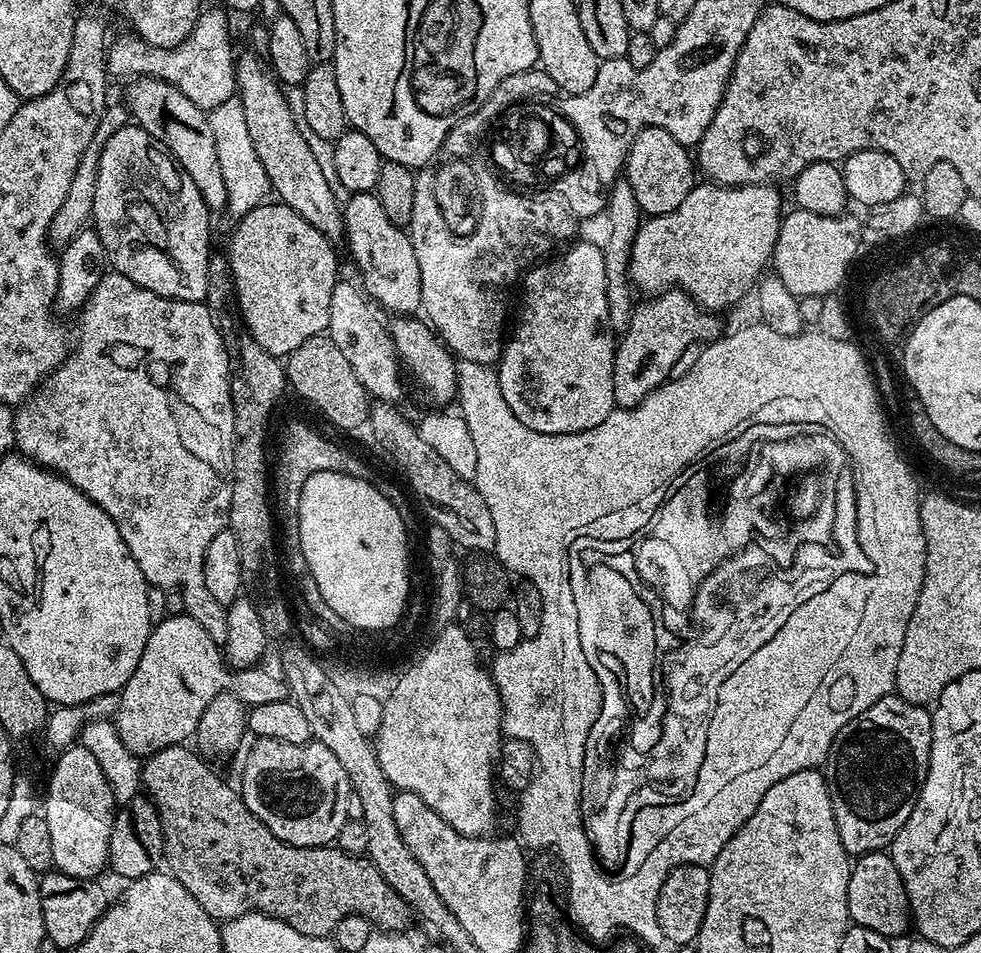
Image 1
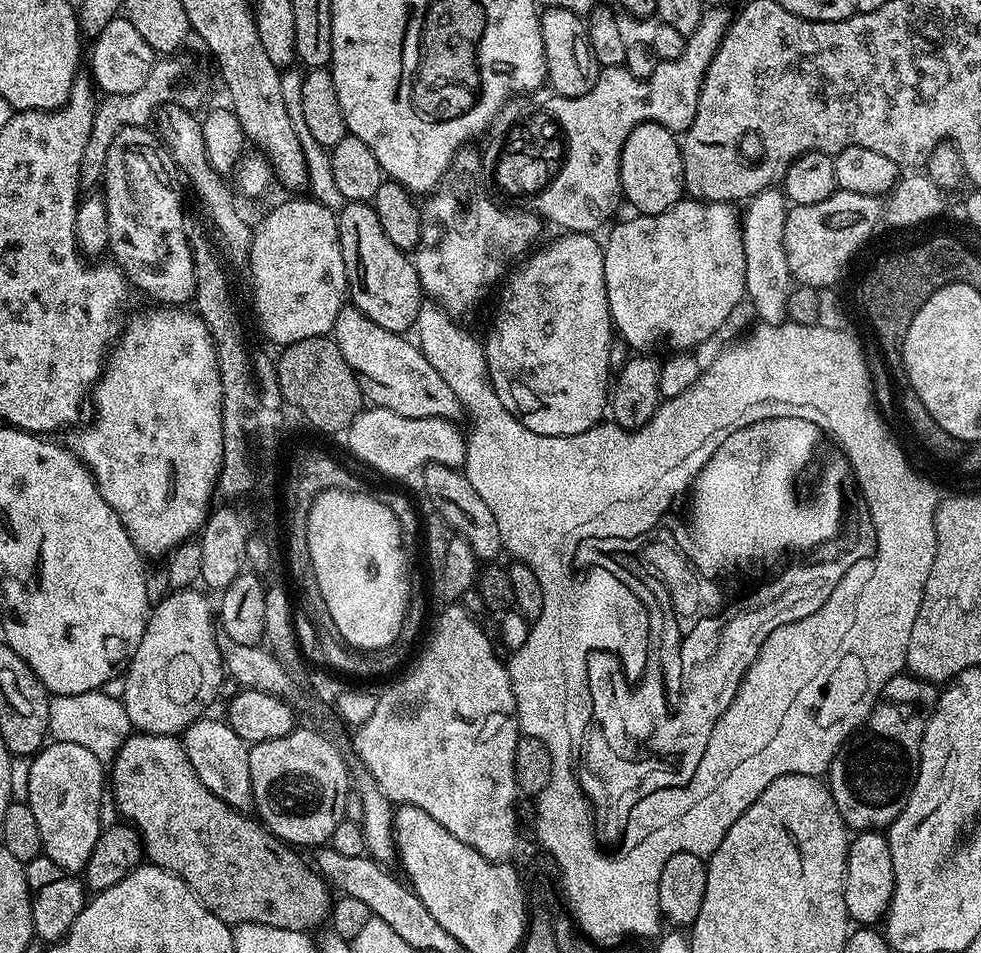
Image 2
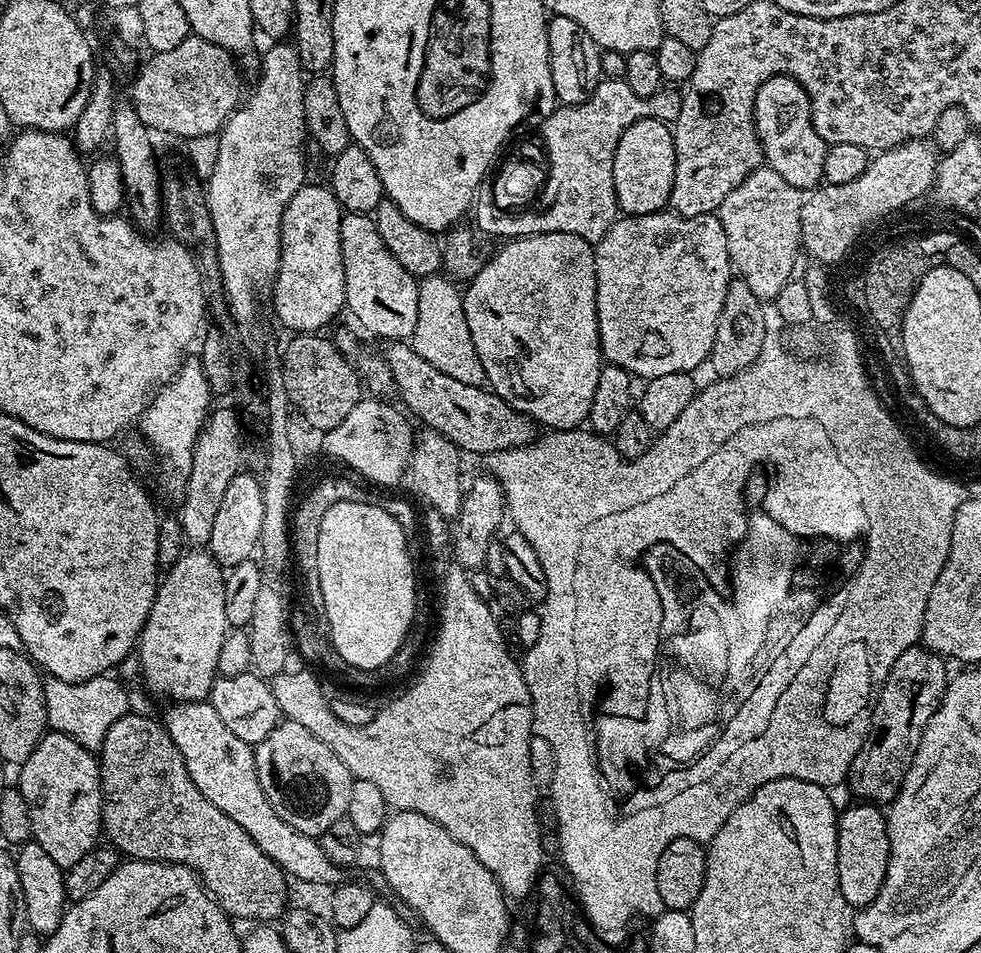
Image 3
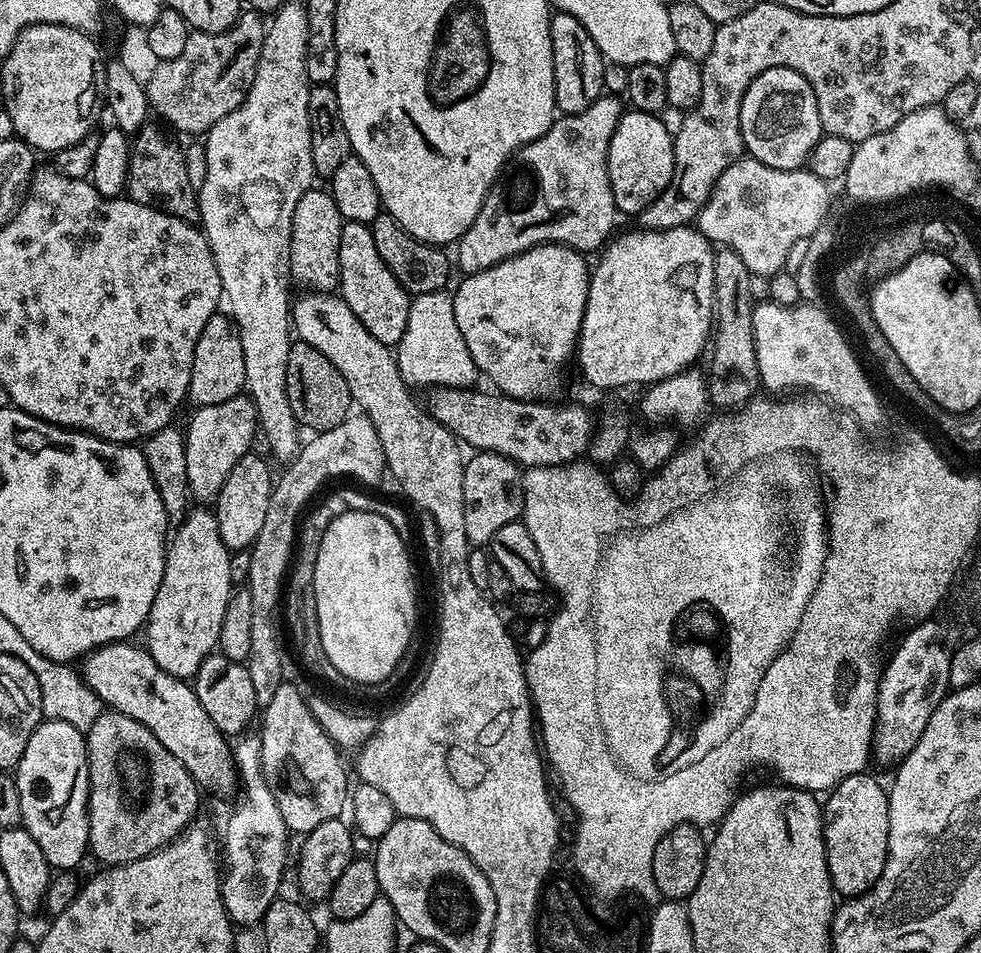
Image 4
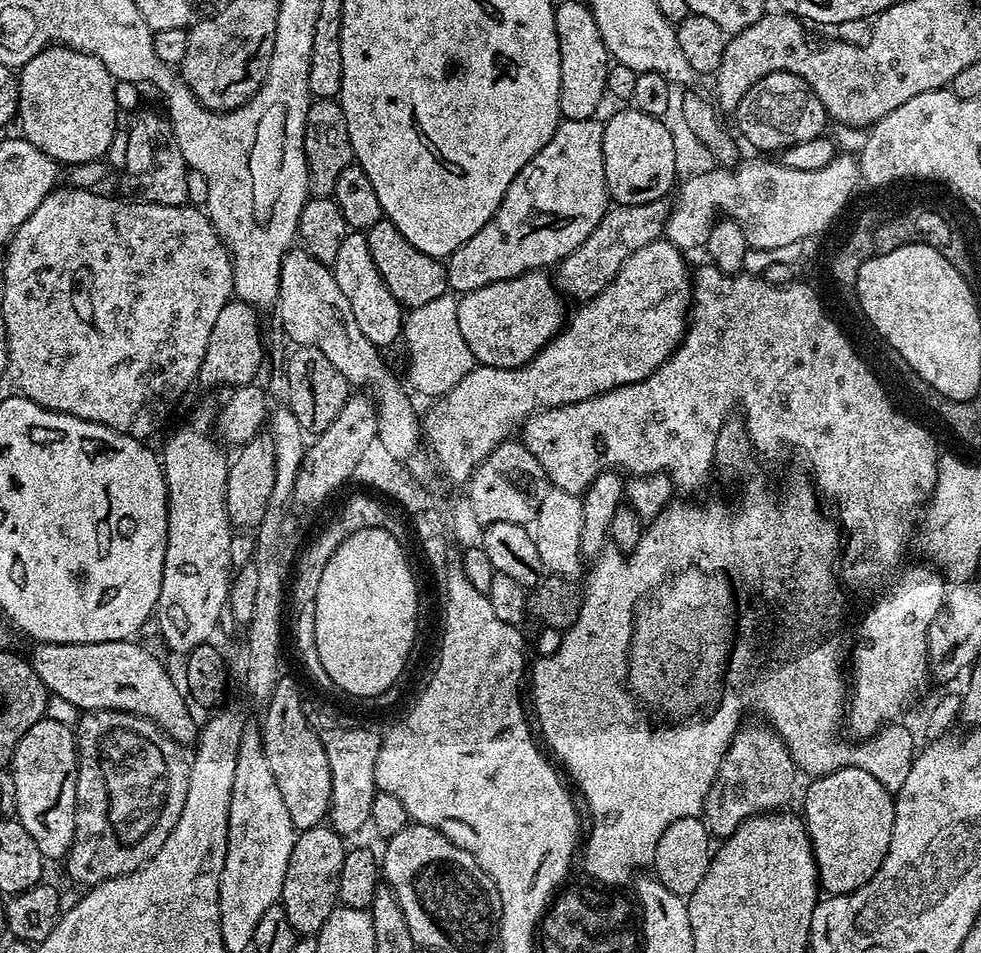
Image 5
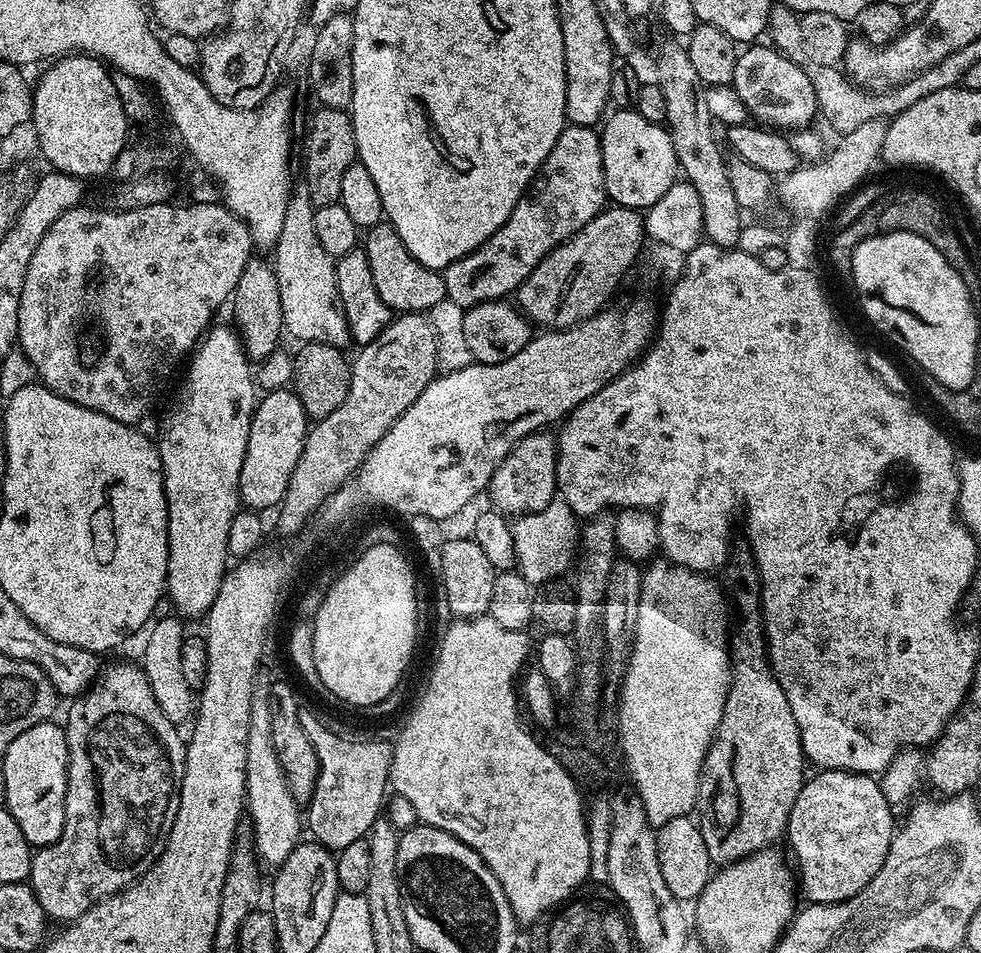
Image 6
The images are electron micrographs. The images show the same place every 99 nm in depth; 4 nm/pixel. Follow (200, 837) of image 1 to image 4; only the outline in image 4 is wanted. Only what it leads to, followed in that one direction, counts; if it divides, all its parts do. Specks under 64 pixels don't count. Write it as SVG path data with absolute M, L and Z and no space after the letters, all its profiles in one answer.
M104 710L86 732L88 742L88 850L104 866L129 864L138 858L154 854L157 848L171 844L181 832L193 823L200 808L201 789L196 780L146 730L142 722L126 718L126 714Z

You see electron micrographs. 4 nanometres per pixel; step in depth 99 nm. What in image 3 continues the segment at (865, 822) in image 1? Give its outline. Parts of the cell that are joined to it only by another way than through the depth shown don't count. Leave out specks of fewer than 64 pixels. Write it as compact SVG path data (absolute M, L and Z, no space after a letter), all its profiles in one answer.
M923 646L906 650L906 654L894 662L872 710L868 737L848 771L846 784L852 787L856 798L869 804L888 806L900 793L914 762L914 754L922 742L922 734L948 689L950 676L944 673L944 667L945 661Z

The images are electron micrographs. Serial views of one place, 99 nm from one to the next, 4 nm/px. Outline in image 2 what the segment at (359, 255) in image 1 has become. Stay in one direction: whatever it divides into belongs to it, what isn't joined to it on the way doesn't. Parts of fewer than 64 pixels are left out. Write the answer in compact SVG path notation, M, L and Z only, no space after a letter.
M345 203L336 221L342 258L348 271L351 303L366 318L370 318L370 322L378 322L378 326L386 326L386 330L391 332L407 333L415 325L422 303L422 285L413 257L398 250L398 246L386 238L382 222L378 222L378 214L372 209L371 203Z

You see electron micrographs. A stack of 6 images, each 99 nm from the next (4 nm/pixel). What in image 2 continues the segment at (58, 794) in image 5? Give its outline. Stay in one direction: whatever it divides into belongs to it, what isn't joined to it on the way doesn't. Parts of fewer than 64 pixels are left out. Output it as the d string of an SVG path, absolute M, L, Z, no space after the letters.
M55 741L40 749L30 760L27 804L38 818L38 830L42 834L42 852L49 856L59 868L73 874L86 866L94 846L98 842L102 827L99 810L106 796L106 768L98 758L90 754L85 746L72 742Z

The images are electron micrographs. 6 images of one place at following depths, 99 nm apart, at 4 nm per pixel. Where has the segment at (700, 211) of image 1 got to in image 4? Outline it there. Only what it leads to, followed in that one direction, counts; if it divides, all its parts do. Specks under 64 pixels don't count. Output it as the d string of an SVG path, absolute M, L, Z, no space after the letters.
M695 226L667 228L661 232L650 228L635 231L617 235L603 249L604 257L590 272L586 310L574 360L580 363L585 382L596 388L624 388L627 384L651 386L691 369L703 352L705 355L714 328L716 253L713 245Z

